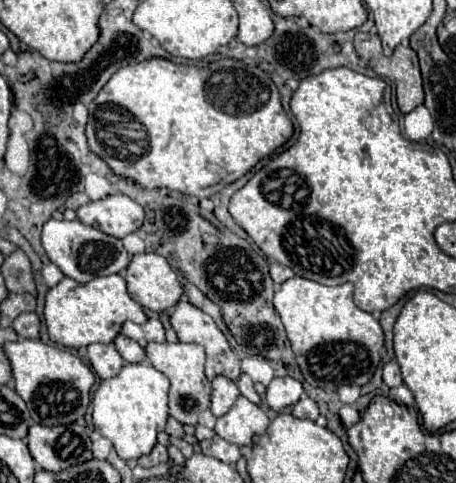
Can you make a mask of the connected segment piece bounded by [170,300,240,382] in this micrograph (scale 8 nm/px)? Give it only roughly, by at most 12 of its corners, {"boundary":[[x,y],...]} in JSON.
{"boundary":[[186,300],[170,312],[180,342],[206,348],[206,376],[240,376],[214,320]]}

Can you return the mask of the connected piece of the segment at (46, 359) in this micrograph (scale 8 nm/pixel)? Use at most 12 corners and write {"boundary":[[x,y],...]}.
{"boundary":[[4,342],[34,422],[86,414],[94,374],[71,350]]}

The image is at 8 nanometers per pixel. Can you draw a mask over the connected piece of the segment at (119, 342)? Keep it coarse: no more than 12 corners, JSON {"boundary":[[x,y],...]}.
{"boundary":[[124,334],[114,338],[114,346],[124,362],[144,362],[144,348]]}

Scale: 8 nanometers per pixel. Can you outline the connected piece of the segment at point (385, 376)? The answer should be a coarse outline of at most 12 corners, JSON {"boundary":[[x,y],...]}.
{"boundary":[[390,360],[382,370],[382,380],[386,386],[400,386],[400,366]]}

